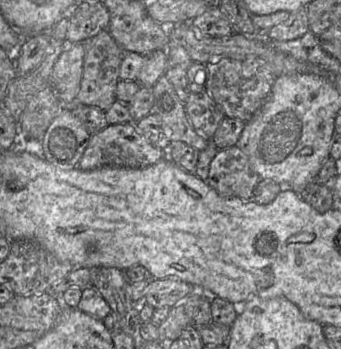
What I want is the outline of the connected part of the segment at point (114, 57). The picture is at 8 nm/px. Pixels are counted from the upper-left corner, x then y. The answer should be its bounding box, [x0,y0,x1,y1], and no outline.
[77,29,125,112]

